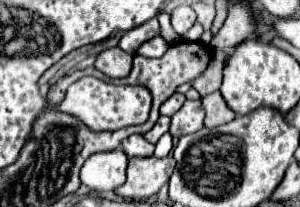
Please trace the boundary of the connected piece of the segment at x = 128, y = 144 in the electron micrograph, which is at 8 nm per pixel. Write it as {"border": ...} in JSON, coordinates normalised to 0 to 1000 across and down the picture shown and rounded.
{"border":[[[437,652],[403,681],[403,720],[423,739],[423,758],[497,758],[510,749],[517,700],[490,691],[477,652]]]}

